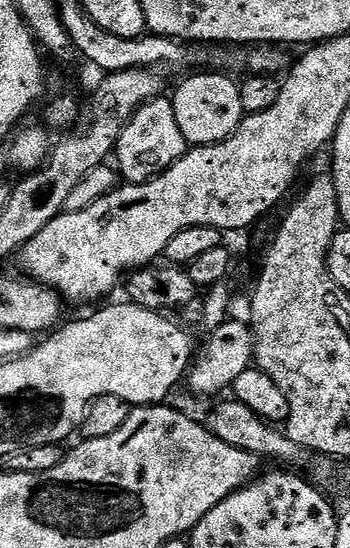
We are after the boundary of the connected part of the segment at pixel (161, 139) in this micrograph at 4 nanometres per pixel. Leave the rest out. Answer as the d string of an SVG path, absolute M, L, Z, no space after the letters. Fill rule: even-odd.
M160 96L152 102L145 102L129 120L115 145L114 161L122 181L127 184L148 182L161 172L168 170L181 156L186 154L189 144L177 124L175 103L170 97Z

